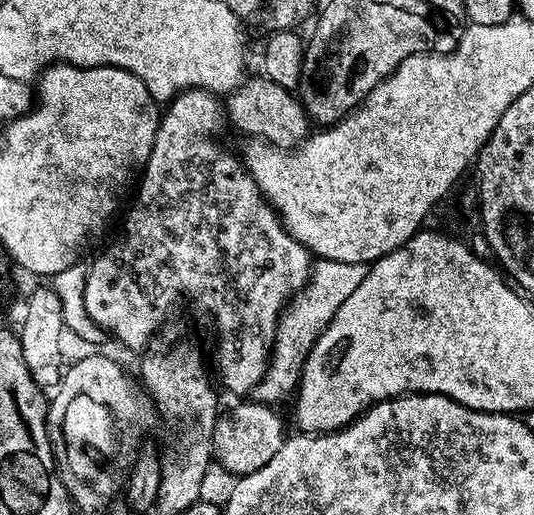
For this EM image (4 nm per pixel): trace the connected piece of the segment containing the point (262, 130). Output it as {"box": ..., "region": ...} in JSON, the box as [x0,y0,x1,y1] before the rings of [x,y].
{"box":[224,76,312,150],"region":[[[265,76],[247,77],[241,86],[231,90],[224,102],[224,114],[238,130],[251,139],[271,142],[282,150],[293,150],[311,133],[312,123],[301,102],[280,84],[272,84]]]}

